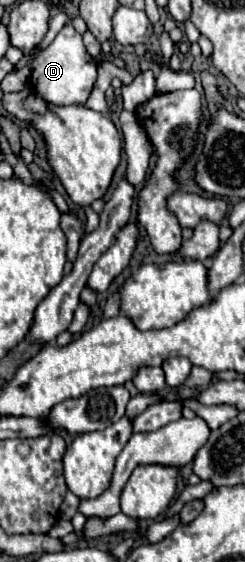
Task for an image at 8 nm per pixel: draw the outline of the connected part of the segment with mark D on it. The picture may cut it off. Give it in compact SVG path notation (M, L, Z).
M66 24L52 44L42 50L30 64L32 76L30 86L36 96L40 96L46 104L56 106L70 106L70 104L84 104L84 100L92 92L92 84L96 82L96 60L86 52L82 36Z

